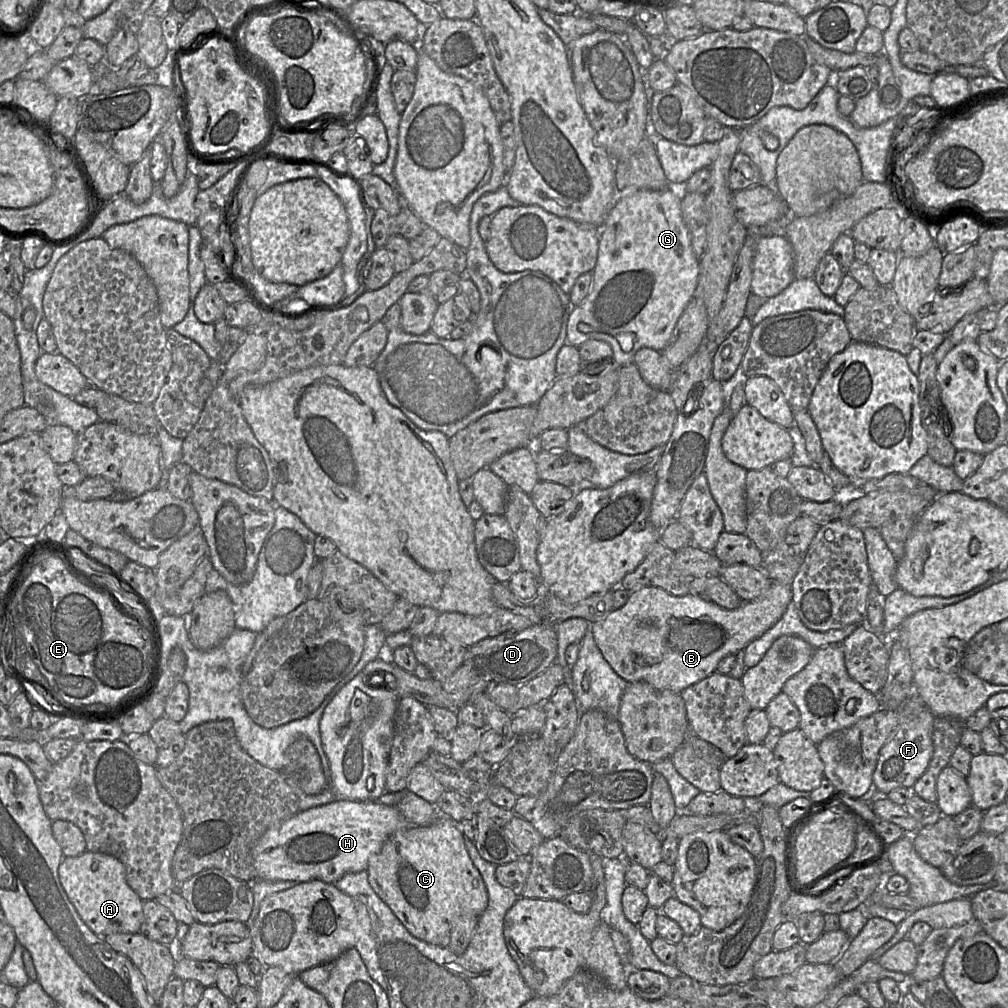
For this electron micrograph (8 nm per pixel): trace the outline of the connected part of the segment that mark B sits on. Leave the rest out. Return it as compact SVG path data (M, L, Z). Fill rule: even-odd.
M772 583L758 599L742 602L736 609L727 610L701 595L673 596L661 588L645 586L630 592L624 606L611 611L605 619L590 624L590 629L604 659L627 683L644 681L655 689L680 694L687 687L716 672L722 658L736 655L774 626L791 599L790 585Z

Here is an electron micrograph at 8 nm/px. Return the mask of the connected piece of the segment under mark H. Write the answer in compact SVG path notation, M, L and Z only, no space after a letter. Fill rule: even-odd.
M337 799L332 803L309 808L305 811L300 811L290 819L281 823L278 827L267 830L255 844L252 850L254 867L257 873L257 879L269 881L294 881L297 883L304 883L312 880L321 880L325 883L335 883L347 873L356 873L366 871L369 861L382 848L386 840L395 832L410 826L411 823L407 821L400 811L395 806L386 805L376 801L359 801L359 800L342 800Z

